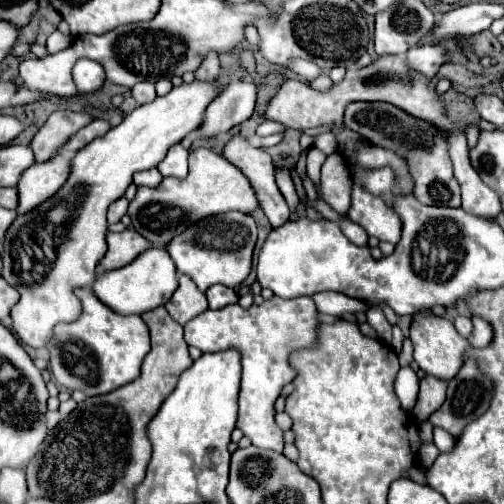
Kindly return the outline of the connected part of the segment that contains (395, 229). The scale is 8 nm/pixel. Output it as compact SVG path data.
M352 182L352 206L348 210L352 222L364 226L368 236L396 244L402 234L402 220L384 198L370 194L358 182Z

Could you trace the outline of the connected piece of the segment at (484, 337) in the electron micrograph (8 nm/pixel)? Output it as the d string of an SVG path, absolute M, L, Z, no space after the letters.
M472 317L473 331L468 338L469 343L476 348L486 347L492 339L491 326L480 317Z

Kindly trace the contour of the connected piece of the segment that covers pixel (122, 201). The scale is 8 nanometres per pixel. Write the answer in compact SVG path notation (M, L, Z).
M124 196L114 200L108 208L108 224L116 224L126 214L126 208L128 208L128 200Z

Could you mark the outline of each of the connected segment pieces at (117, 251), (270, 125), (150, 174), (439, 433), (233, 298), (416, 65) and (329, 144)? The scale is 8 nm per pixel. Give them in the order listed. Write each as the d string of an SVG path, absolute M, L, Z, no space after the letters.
M126 228L120 234L108 232L106 240L108 240L108 252L100 260L100 266L104 270L122 268L130 264L138 254L146 252L146 248L150 248L150 242L146 242L146 238L142 238L134 228Z
M266 120L266 122L262 122L262 124L256 128L256 136L258 136L258 138L264 138L264 136L268 136L268 134L276 134L276 132L282 132L282 130L284 130L282 124Z
M150 168L150 170L136 172L136 174L134 174L134 184L136 184L136 186L156 188L160 182L162 182L162 174L158 172L158 168Z
M434 428L434 444L440 448L440 452L450 452L456 444L456 438L442 428Z
M216 284L216 286L208 288L206 298L208 298L208 304L210 304L212 310L218 310L218 308L224 308L228 304L238 302L238 294L232 288L222 286L222 284Z
M418 44L406 52L406 60L410 68L416 72L434 78L440 70L440 66L446 62L448 50L440 44Z
M326 132L326 134L316 136L314 142L316 142L316 148L320 148L324 154L336 152L336 138L332 136L332 132Z

